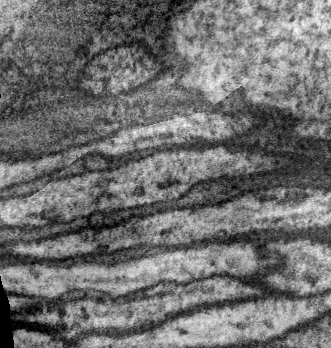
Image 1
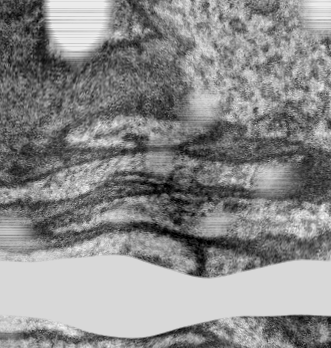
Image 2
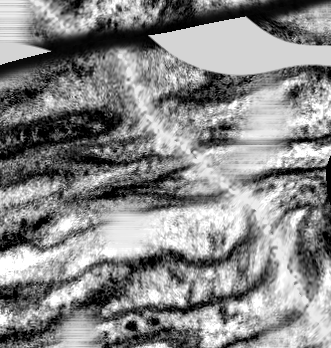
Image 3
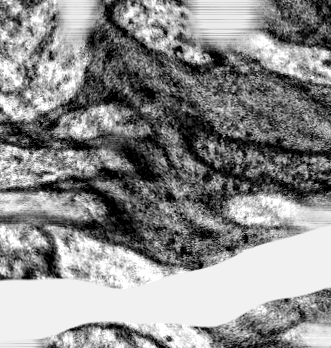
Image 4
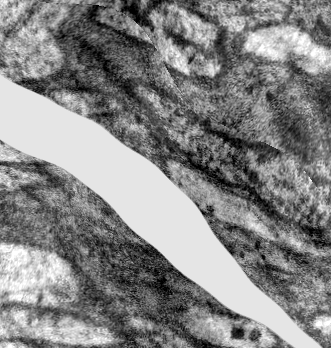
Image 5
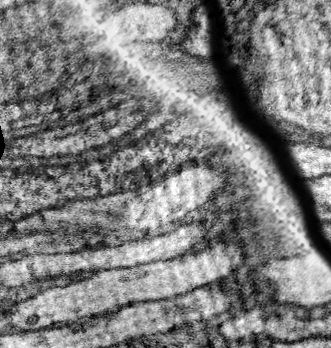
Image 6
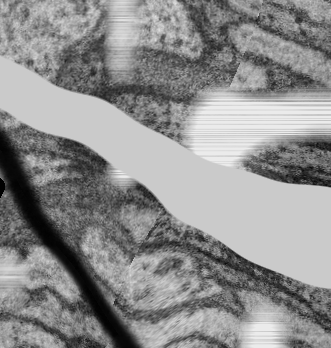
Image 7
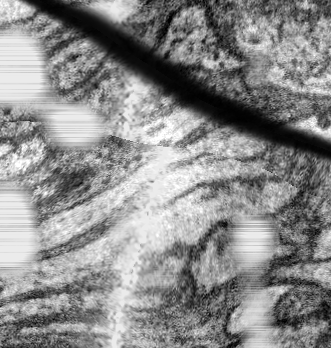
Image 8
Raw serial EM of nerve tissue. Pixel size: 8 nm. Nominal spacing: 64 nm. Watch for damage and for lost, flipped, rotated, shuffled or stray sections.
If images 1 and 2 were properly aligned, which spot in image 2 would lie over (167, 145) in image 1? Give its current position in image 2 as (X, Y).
(82, 153)

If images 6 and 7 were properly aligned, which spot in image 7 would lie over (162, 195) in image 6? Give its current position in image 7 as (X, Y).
(202, 270)

